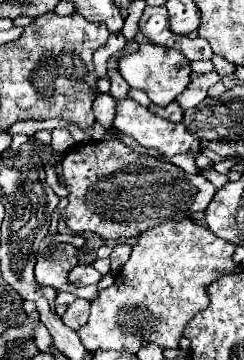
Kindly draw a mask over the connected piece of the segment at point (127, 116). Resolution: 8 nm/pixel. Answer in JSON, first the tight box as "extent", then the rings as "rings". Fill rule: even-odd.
{"extent":[115,98,201,156],"rings":[[[131,98],[127,100],[119,100],[117,102],[117,114],[115,114],[115,128],[127,136],[131,136],[133,140],[137,140],[139,146],[143,148],[155,148],[165,156],[175,156],[175,154],[189,154],[189,156],[197,156],[201,154],[201,144],[199,140],[195,140],[185,124],[175,124],[169,120],[159,118],[157,114],[149,112],[149,108],[133,102]]]}

